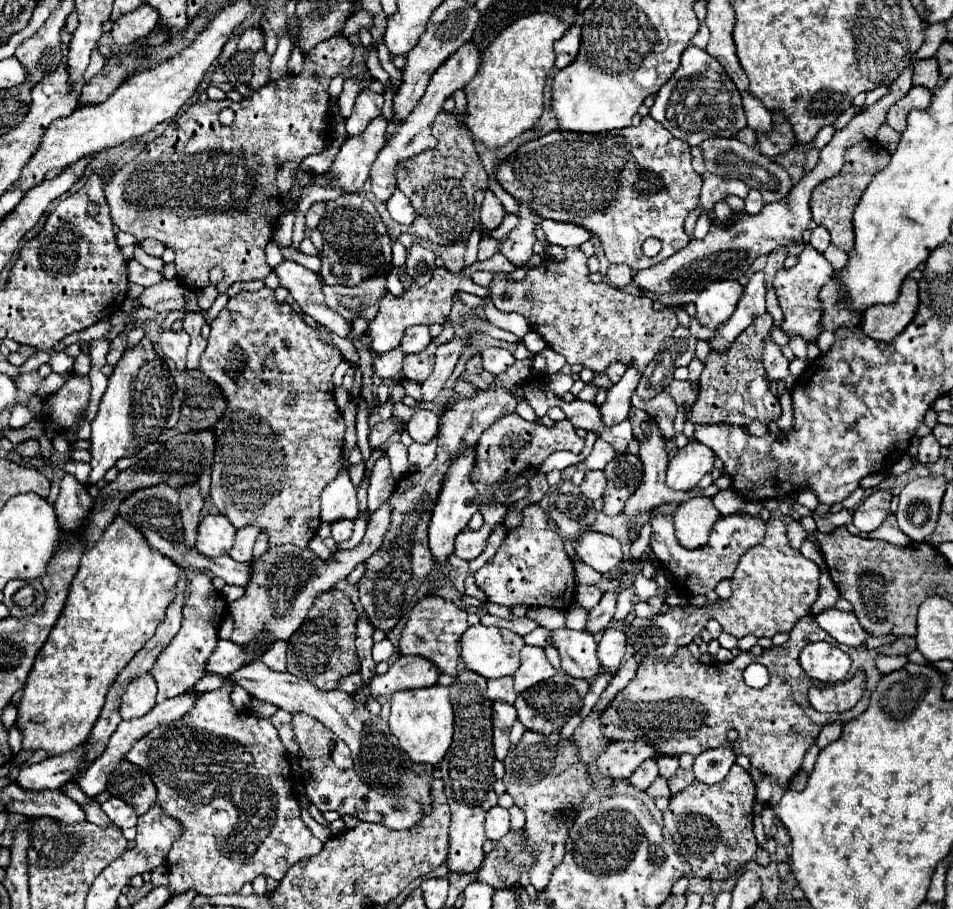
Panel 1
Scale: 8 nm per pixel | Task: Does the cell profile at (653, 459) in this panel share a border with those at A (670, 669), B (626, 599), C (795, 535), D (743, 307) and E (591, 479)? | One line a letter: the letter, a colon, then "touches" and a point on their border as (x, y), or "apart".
A: apart
B: apart
C: apart
D: apart
E: apart

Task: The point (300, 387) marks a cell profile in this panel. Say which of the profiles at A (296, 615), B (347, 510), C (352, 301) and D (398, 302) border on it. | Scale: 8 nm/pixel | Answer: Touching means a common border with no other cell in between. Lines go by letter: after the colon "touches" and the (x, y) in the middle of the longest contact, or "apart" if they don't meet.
A: touches (288, 544)
B: touches (326, 485)
C: apart
D: apart

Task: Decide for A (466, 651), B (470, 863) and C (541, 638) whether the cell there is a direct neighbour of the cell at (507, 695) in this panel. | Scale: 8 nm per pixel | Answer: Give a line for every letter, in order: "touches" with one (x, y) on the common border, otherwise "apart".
A: touches (501, 677)
B: touches (486, 691)
C: apart

